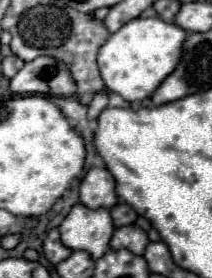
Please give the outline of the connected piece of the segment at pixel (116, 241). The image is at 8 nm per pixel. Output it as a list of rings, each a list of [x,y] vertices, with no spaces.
[[[135,225],[119,227],[119,229],[115,229],[115,233],[111,237],[111,249],[123,249],[125,247],[135,255],[143,255],[147,243],[149,243],[147,233]]]

